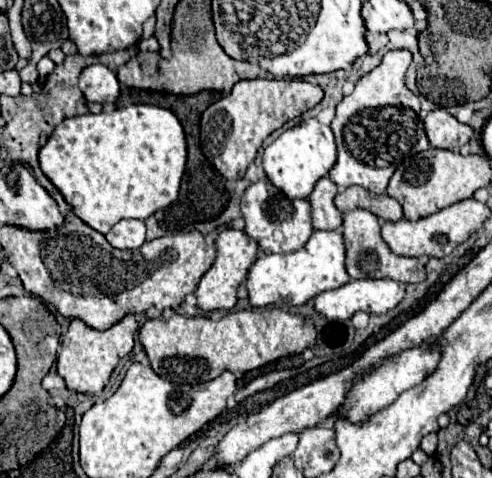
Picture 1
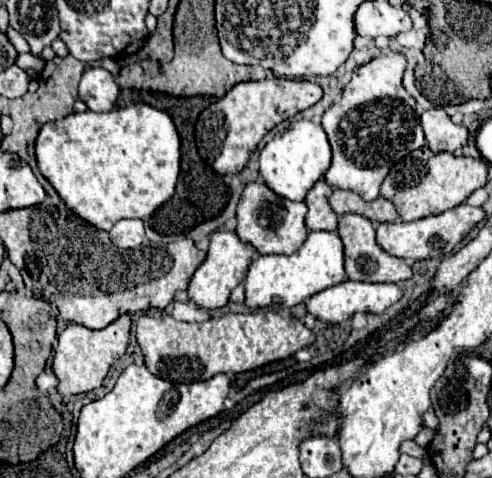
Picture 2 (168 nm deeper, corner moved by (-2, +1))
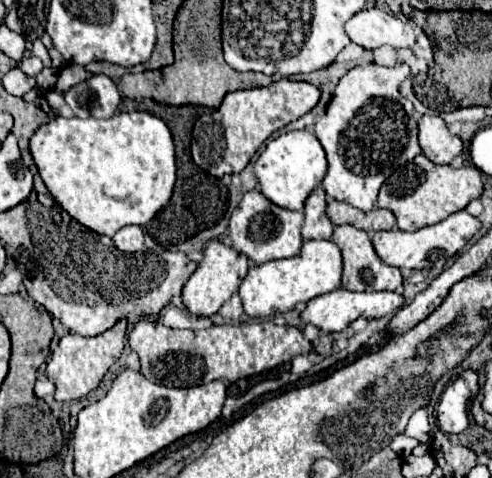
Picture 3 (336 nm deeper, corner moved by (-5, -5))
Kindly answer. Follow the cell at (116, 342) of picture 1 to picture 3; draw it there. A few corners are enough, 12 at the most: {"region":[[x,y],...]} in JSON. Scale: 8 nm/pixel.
{"region":[[127,321],[61,337],[45,369],[55,399],[97,389],[123,353]]}

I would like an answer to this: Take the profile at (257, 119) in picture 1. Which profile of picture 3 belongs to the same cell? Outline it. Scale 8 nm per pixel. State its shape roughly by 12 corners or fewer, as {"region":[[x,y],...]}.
{"region":[[281,79],[233,91],[197,119],[191,157],[241,173],[273,131],[319,103]]}

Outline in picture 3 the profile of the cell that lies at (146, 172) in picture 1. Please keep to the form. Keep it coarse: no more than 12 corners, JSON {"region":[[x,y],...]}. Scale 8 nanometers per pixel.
{"region":[[147,111],[55,117],[31,155],[55,201],[113,237],[177,179]]}

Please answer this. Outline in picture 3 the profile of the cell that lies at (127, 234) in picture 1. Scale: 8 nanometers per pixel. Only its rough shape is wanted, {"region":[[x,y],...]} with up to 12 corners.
{"region":[[127,225],[113,235],[119,251],[145,251],[143,229]]}

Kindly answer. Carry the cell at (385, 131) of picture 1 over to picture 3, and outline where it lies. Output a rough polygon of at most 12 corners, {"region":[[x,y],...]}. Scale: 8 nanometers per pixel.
{"region":[[407,65],[341,77],[317,119],[325,193],[371,211],[421,153]]}

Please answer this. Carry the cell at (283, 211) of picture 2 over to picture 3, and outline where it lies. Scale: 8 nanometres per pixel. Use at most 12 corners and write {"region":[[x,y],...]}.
{"region":[[247,191],[233,247],[257,265],[301,251],[303,213]]}

